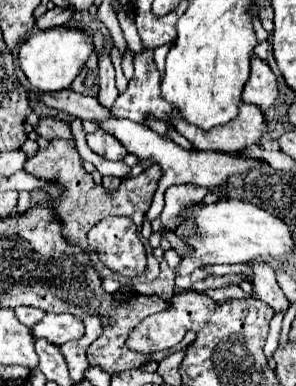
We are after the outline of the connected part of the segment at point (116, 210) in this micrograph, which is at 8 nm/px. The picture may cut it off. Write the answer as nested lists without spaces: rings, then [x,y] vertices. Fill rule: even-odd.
[[[54,138],[54,140],[50,140],[48,148],[38,150],[36,156],[28,158],[24,170],[34,174],[36,178],[44,178],[48,182],[58,182],[58,184],[64,186],[64,194],[60,198],[50,198],[46,192],[34,190],[34,192],[40,194],[40,202],[38,204],[40,206],[48,206],[48,208],[52,208],[56,212],[56,218],[64,226],[64,236],[90,254],[92,264],[96,266],[96,270],[100,272],[102,278],[114,278],[126,282],[128,280],[126,276],[122,276],[102,264],[102,260],[88,246],[86,234],[90,232],[90,228],[94,224],[98,224],[106,216],[126,216],[138,226],[138,232],[140,232],[142,230],[142,222],[144,222],[144,214],[148,212],[148,208],[152,204],[154,192],[156,192],[156,186],[158,186],[158,180],[160,180],[160,166],[150,166],[142,174],[122,180],[116,190],[108,192],[108,190],[104,190],[104,186],[94,184],[92,176],[82,168],[82,160],[80,160],[80,154],[78,154],[74,142],[68,142],[64,138]]]

